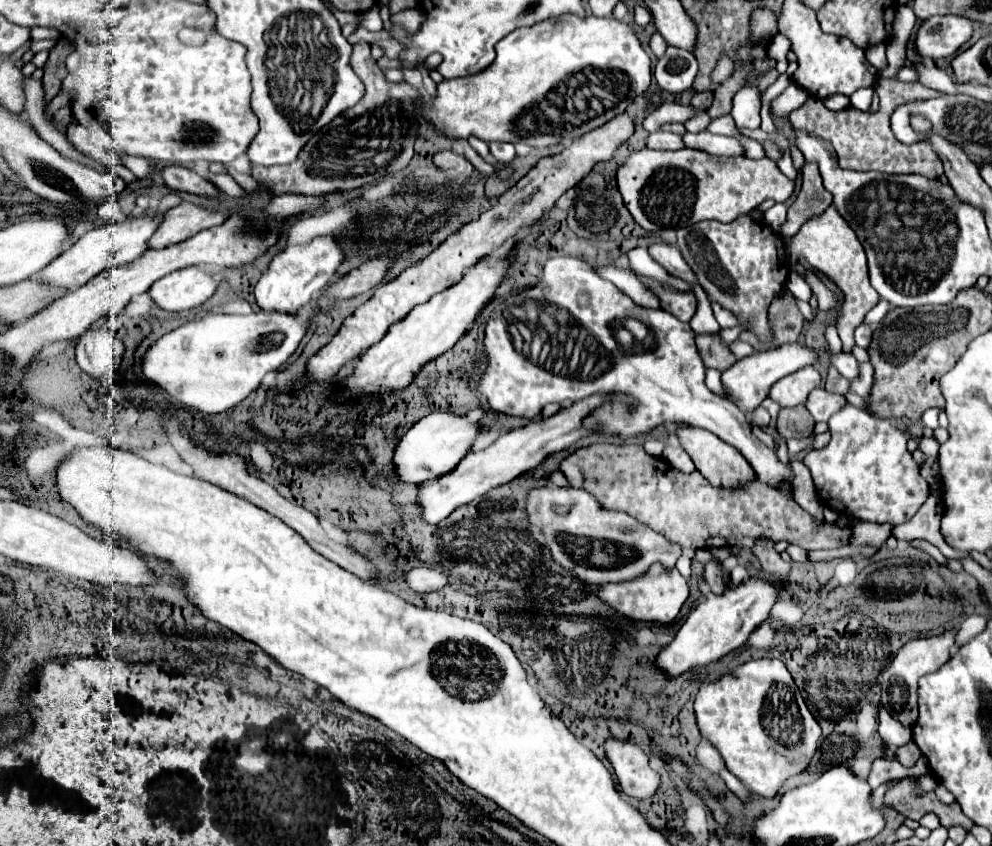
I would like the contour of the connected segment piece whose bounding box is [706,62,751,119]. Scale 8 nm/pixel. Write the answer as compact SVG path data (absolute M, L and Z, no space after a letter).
M741 63L736 73L718 86L706 111L711 119L730 114L733 96L745 85L750 67L748 63Z

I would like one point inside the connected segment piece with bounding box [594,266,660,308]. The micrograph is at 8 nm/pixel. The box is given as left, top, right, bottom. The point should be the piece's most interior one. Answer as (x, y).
(623, 279)

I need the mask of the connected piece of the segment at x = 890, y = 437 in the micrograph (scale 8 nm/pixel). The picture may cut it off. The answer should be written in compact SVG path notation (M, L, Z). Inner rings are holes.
M848 403L828 420L828 426L832 434L830 444L822 450L810 450L802 460L810 468L816 492L824 500L824 504L838 510L840 514L866 520L866 522L892 524L892 526L908 522L930 496L930 486L920 476L920 464L914 460L912 452L908 452L906 448L906 442L910 438L922 436L922 430L924 430L922 418L908 420L906 430L900 430L892 426L888 420L874 418L866 414L864 410Z

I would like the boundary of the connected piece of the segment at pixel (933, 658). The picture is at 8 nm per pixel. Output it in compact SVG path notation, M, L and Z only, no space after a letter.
M944 632L940 636L932 636L932 638L914 638L910 642L906 642L900 652L894 656L894 660L890 662L890 666L882 672L880 676L880 686L882 686L882 706L888 710L888 714L898 720L902 726L912 728L914 722L918 720L918 680L926 674L936 672L948 658L948 650L954 644L954 632Z

